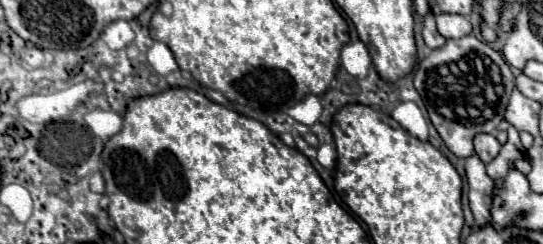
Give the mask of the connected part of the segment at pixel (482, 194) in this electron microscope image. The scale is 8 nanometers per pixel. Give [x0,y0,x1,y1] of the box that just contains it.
[465,155,495,227]

